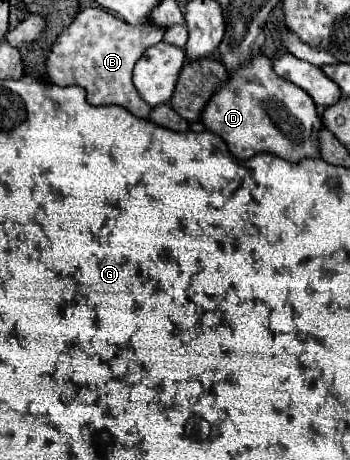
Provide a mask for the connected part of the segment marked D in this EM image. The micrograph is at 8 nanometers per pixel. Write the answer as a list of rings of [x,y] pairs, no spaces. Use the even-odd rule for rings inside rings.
[[[267,56],[245,62],[241,70],[231,74],[227,86],[221,86],[205,106],[203,124],[209,132],[219,134],[227,142],[229,152],[239,160],[249,160],[257,154],[273,154],[289,162],[319,156],[319,132],[323,122],[315,102],[305,90],[279,78]]]

